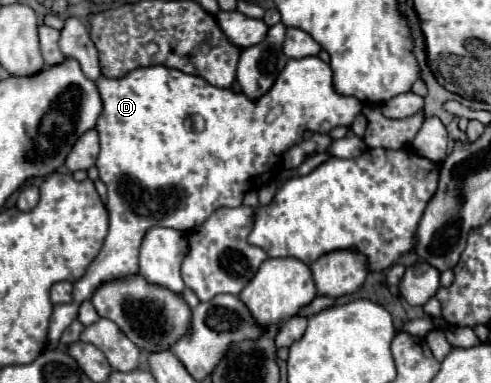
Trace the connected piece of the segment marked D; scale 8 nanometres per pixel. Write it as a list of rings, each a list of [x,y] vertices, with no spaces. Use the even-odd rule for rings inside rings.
[[[319,57],[289,59],[273,87],[257,99],[249,99],[243,91],[235,93],[233,89],[209,85],[197,75],[187,75],[179,69],[169,69],[165,65],[133,69],[119,79],[109,79],[101,75],[97,79],[97,89],[103,99],[103,111],[95,125],[101,143],[97,169],[99,179],[107,185],[109,233],[105,237],[101,253],[95,257],[85,277],[73,285],[73,303],[57,305],[53,309],[47,335],[51,349],[57,349],[57,337],[61,337],[63,329],[69,327],[71,321],[77,317],[79,303],[89,299],[93,289],[97,289],[101,281],[125,277],[139,271],[137,255],[141,237],[147,233],[147,229],[151,229],[153,225],[161,225],[189,231],[203,223],[215,209],[241,205],[249,189],[271,179],[273,171],[281,165],[283,155],[293,145],[301,143],[305,131],[329,133],[337,125],[349,127],[363,107],[363,103],[355,97],[343,97],[333,91],[331,69]],[[191,115],[203,117],[205,127],[201,131],[187,129],[185,121]]]

